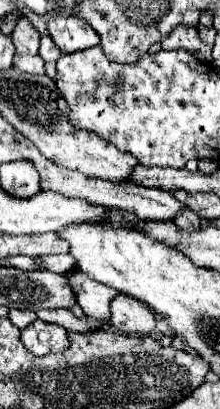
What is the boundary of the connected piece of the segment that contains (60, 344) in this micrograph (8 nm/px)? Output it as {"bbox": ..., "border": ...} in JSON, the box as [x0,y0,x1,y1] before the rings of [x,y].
{"bbox":[21,320,69,356],"border":[[[35,320],[21,330],[21,342],[35,356],[45,356],[49,352],[61,352],[69,346],[67,330],[57,324]]]}

